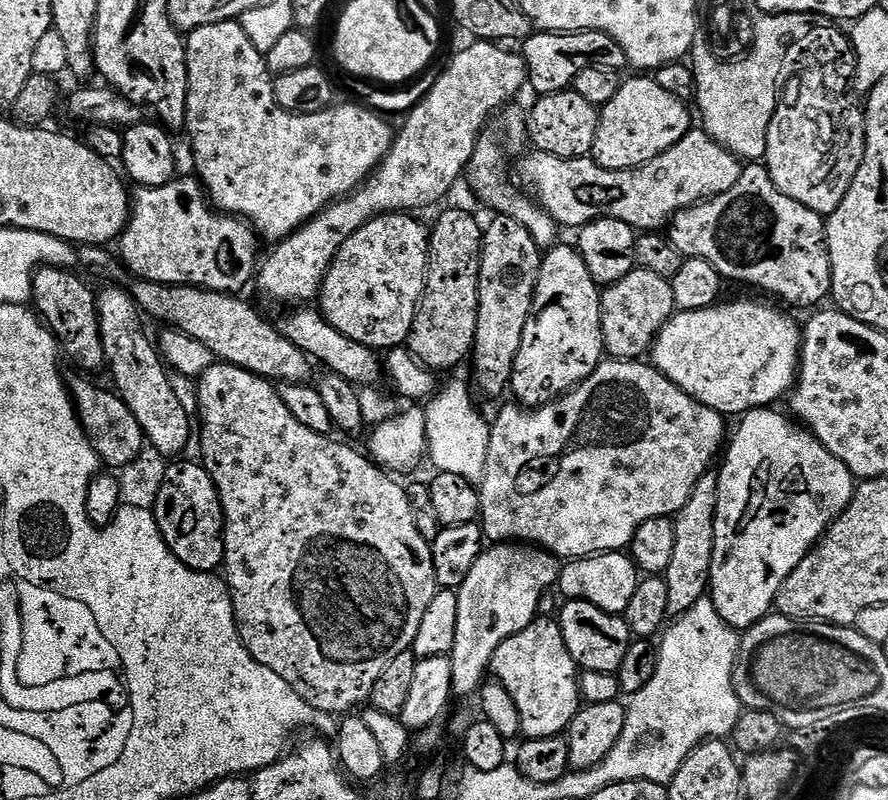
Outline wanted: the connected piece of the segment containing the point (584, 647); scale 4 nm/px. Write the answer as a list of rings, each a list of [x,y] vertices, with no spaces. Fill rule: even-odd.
[[[564,600],[560,605],[558,623],[562,638],[566,642],[566,650],[570,650],[570,658],[574,658],[577,669],[586,672],[619,673],[622,658],[626,658],[626,650],[630,650],[634,639],[623,615],[598,610],[598,606],[590,602]]]

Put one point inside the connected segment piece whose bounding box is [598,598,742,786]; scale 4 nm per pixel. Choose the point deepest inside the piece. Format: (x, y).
(691, 699)

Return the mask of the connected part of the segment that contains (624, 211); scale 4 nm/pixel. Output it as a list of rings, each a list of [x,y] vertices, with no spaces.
[[[703,130],[687,132],[670,150],[658,154],[650,162],[630,170],[606,170],[598,166],[591,158],[583,160],[567,160],[557,158],[555,154],[533,151],[532,156],[532,188],[536,203],[556,219],[557,224],[565,229],[579,230],[584,225],[599,220],[601,216],[618,218],[618,222],[626,222],[637,230],[660,230],[671,221],[673,216],[690,206],[700,204],[703,200],[714,198],[718,194],[726,194],[738,182],[742,171],[742,162],[730,150],[726,150],[710,134]]]

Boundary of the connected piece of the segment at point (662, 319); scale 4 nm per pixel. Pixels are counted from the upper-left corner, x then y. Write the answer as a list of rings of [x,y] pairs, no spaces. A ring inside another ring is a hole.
[[[633,268],[626,278],[609,284],[600,294],[600,321],[605,353],[614,360],[640,360],[653,351],[656,339],[666,322],[677,311],[672,282],[650,274],[650,270]]]

